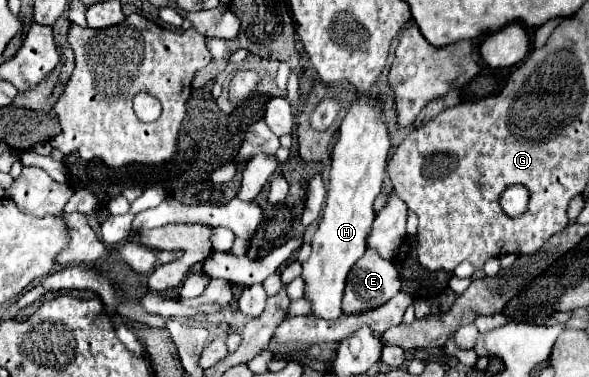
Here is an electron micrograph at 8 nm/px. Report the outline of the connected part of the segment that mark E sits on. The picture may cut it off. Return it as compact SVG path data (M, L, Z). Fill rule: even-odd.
M367 251L349 271L343 311L359 313L387 303L401 289L401 277L395 265L383 259L377 251Z

